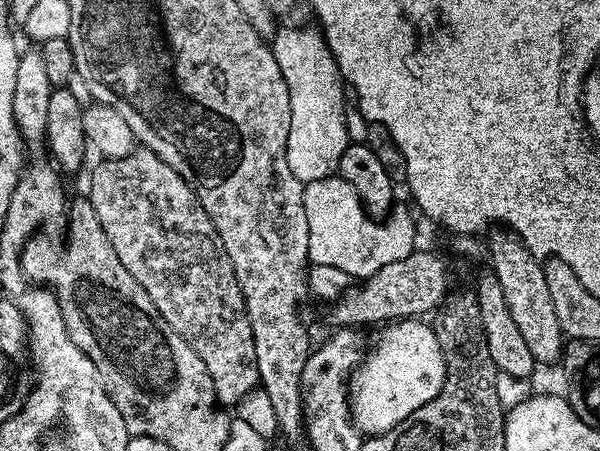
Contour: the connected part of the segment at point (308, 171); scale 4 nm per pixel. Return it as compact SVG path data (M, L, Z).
M282 27L271 40L275 62L283 70L283 82L287 82L287 94L291 98L287 166L291 166L291 174L304 185L334 175L351 143L349 124L345 121L347 85L341 79L341 71L324 35L313 28Z

